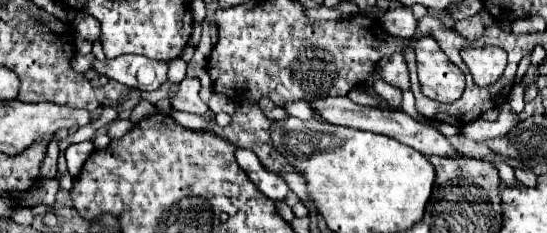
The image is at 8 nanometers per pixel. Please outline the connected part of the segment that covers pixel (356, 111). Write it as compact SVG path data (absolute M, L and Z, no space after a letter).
M326 97L326 99L318 99L312 101L312 107L318 111L318 115L322 119L326 119L332 125L342 125L342 127L356 127L362 131L372 131L372 133L382 133L388 137L398 139L404 145L410 145L414 149L418 149L424 155L438 155L438 157L450 157L450 159L458 159L460 153L454 149L454 145L434 127L422 125L418 121L414 121L410 115L406 115L404 111L396 111L396 109L382 109L382 107L362 107L352 103L348 97Z

